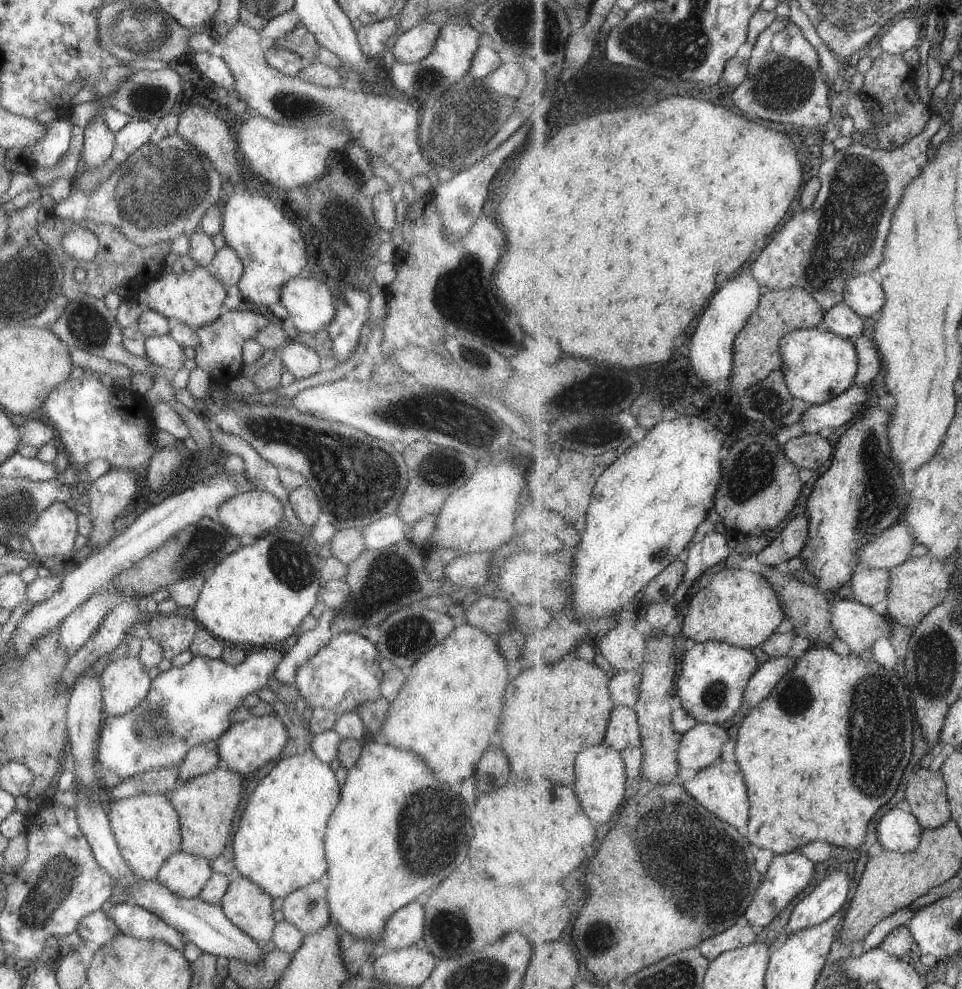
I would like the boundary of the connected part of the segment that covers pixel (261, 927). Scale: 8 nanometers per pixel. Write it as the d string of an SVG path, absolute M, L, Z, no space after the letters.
M238 875L219 899L227 920L257 943L267 943L275 926L272 898L248 878Z

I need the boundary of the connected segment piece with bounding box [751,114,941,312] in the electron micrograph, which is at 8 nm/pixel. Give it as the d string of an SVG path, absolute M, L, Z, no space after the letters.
M932 115L931 120L927 122L925 130L918 134L914 139L911 139L905 146L896 149L874 149L869 145L862 143L851 143L848 147L835 152L834 156L820 166L817 174L822 180L822 187L813 203L811 208L806 208L803 212L800 212L796 217L791 217L791 220L787 221L787 224L783 225L783 228L779 229L779 232L775 234L775 237L771 239L771 244L767 245L767 248L760 252L760 255L756 257L754 263L751 264L752 271L754 272L755 278L759 281L759 284L767 286L769 290L785 290L789 287L805 289L810 292L815 300L827 311L830 311L835 305L845 300L846 286L852 275L858 274L863 275L873 270L877 270L883 258L885 258L885 246L887 246L887 238L889 238L889 232L893 228L895 211L898 210L898 206L902 203L903 195L906 194L906 189L922 174L923 169L928 163L927 156L929 156L929 142L933 138L933 134L939 132L939 126L941 125L941 118L939 115Z

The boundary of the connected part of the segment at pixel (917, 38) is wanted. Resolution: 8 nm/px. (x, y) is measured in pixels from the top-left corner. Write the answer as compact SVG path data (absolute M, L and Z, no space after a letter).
M904 18L888 28L877 43L880 44L883 52L888 52L893 56L901 55L921 44L924 27L921 20Z

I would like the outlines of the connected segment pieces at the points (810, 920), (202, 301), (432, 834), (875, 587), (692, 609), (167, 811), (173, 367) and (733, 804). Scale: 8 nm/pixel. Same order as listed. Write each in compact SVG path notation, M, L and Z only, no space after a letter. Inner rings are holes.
M835 872L828 875L808 896L796 904L784 933L797 935L803 929L823 924L848 906L852 890L852 882L847 874Z
M196 266L181 273L161 272L137 294L137 300L147 309L163 315L166 319L175 319L196 330L213 322L221 314L220 308L226 289L209 274L207 266Z
M367 738L363 741L362 751L359 758L355 761L355 766L347 771L345 782L340 787L339 802L335 806L335 810L331 812L331 818L327 820L327 828L325 828L323 848L327 868L323 874L323 878L325 878L326 903L331 924L335 925L339 932L345 931L351 936L369 939L375 946L388 916L391 916L393 912L399 910L399 908L405 906L407 903L423 898L425 888L429 888L431 884L437 884L439 880L443 880L465 858L469 836L471 836L469 808L465 806L465 802L455 792L449 790L449 786L439 784L435 780L430 768L420 756L409 751L404 751L403 749L392 747L379 740Z
M859 568L851 582L851 596L869 607L888 602L891 571L887 569Z
M727 566L712 576L707 587L691 597L684 617L682 634L695 643L721 641L753 650L761 646L769 636L773 636L785 620L786 612L778 592L763 573Z
M149 793L108 800L106 815L117 850L137 879L153 880L160 864L180 848L178 816L165 795Z
M167 334L145 338L144 356L150 363L166 368L172 374L181 368L186 359L183 349Z
M719 760L683 782L683 786L707 810L715 812L719 818L735 825L735 828L741 828L741 826L748 824L750 819L750 793L747 788L746 776L742 773L742 768L738 762L728 763Z

